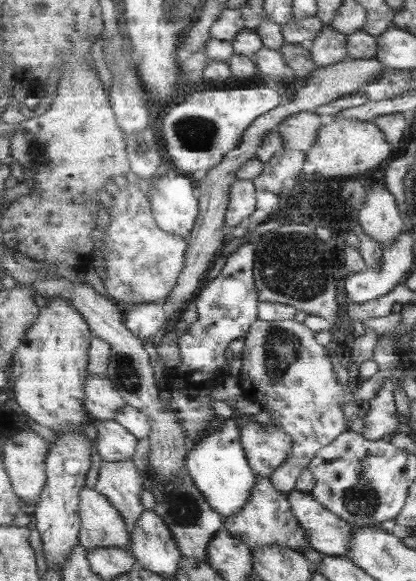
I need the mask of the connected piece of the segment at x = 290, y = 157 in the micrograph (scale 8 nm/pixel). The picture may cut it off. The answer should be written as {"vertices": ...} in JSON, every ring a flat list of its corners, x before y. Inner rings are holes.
{"vertices":[[285,148,277,153,265,166,264,173,254,180,258,190,267,189,281,193,288,189,302,174,306,153]]}

